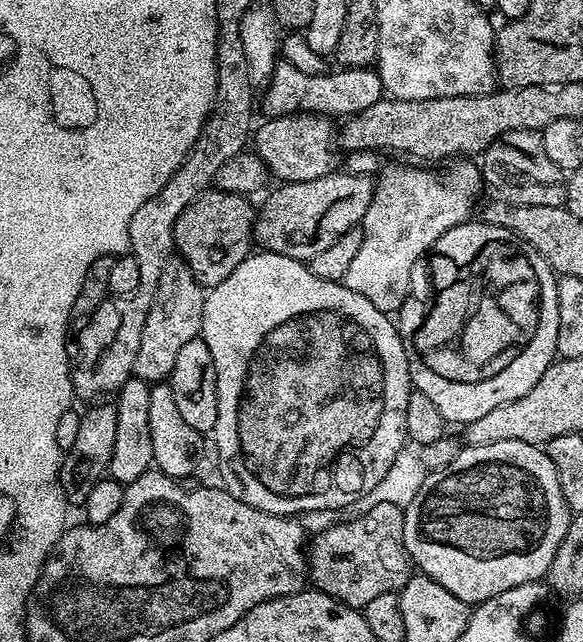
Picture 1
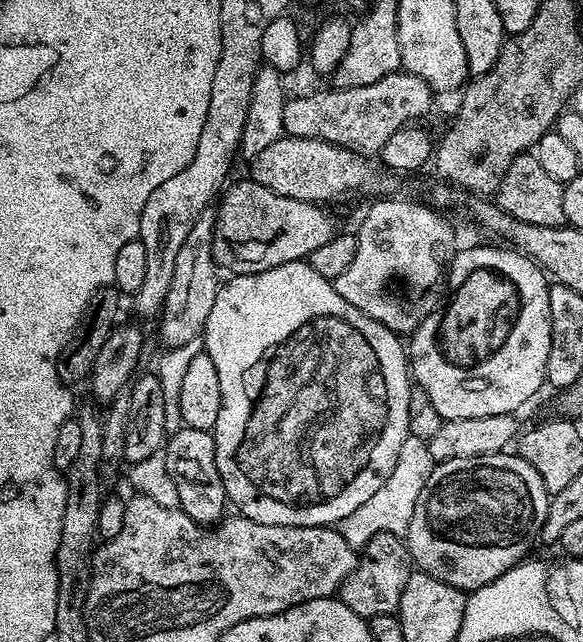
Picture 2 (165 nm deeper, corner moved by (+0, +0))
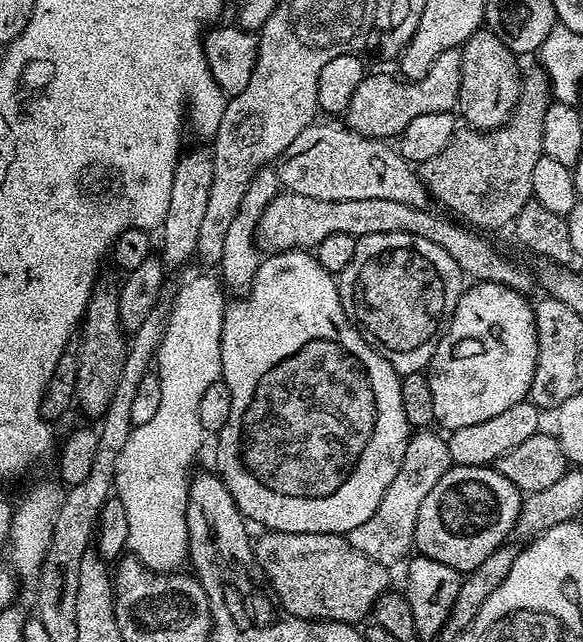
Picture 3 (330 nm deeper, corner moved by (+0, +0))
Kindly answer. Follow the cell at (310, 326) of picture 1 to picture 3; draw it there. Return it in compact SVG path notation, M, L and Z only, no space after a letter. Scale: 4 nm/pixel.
M308 250L294 252L277 252L261 259L256 277L247 289L245 300L237 304L229 303L224 310L222 326L222 342L220 343L220 375L226 386L230 386L230 418L226 426L218 433L220 440L216 444L215 471L220 480L230 490L234 502L240 507L240 513L253 525L261 524L261 529L274 532L339 532L347 534L354 526L362 526L374 510L378 510L378 502L382 502L382 494L394 482L394 474L402 466L402 454L406 454L410 425L406 418L406 410L402 410L402 379L396 367L380 352L379 347L370 343L369 337L350 319L340 301L340 285L333 273L327 272L315 255Z

